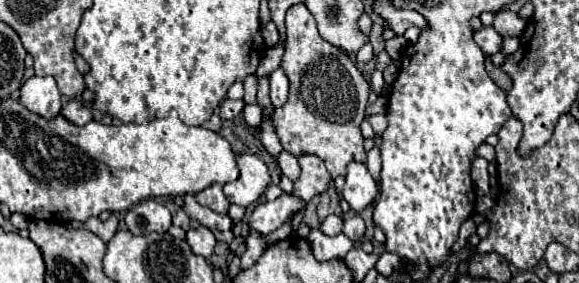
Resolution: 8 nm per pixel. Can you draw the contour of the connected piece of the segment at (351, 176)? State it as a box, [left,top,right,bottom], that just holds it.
[343,161,379,211]

